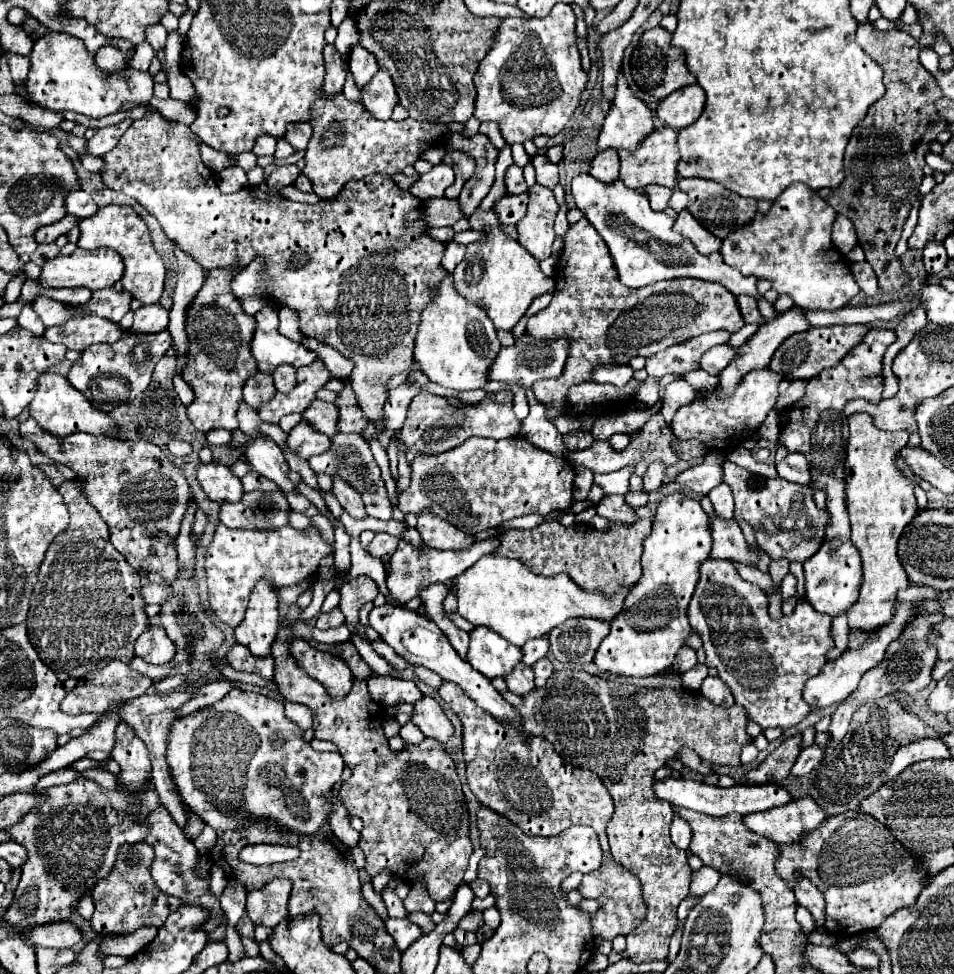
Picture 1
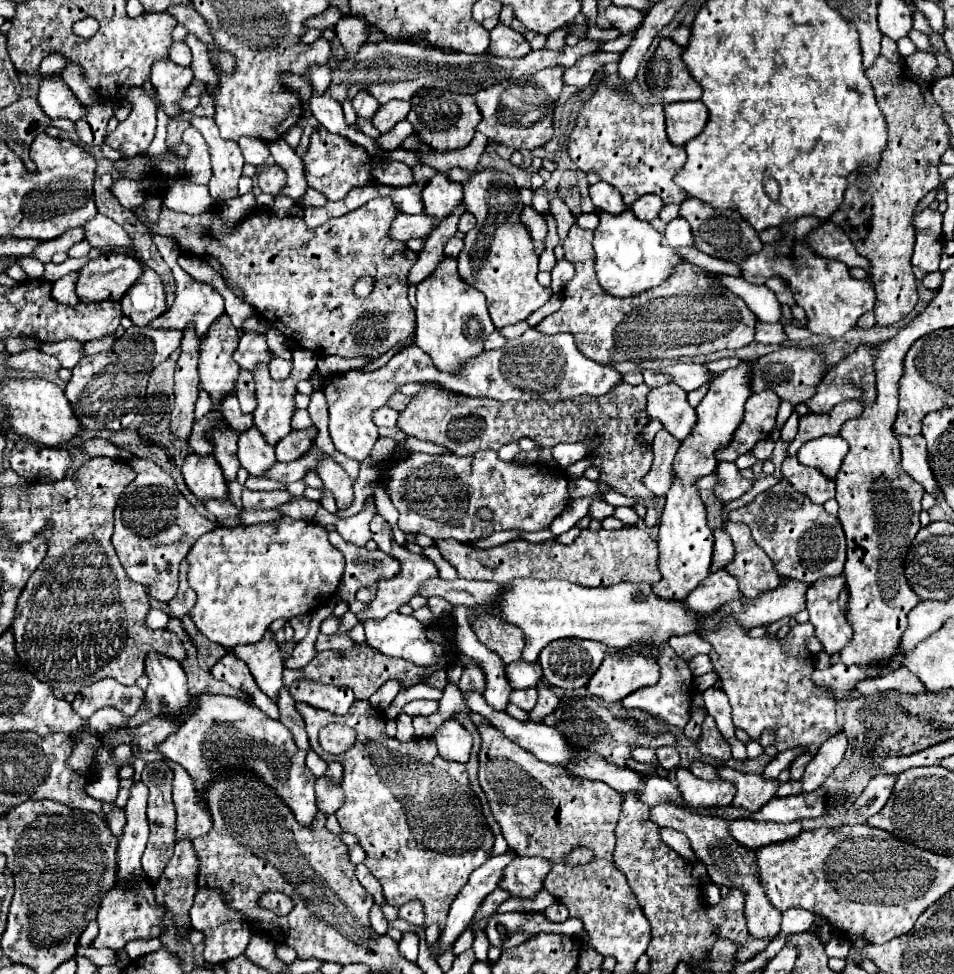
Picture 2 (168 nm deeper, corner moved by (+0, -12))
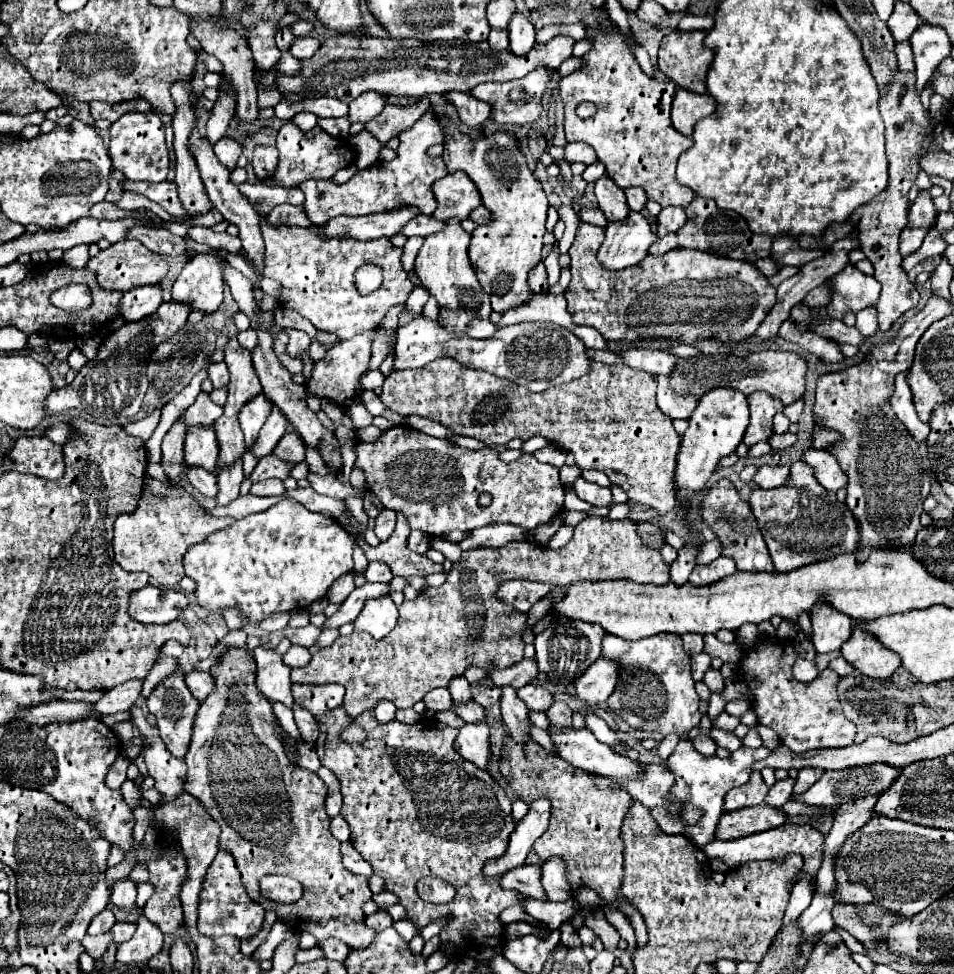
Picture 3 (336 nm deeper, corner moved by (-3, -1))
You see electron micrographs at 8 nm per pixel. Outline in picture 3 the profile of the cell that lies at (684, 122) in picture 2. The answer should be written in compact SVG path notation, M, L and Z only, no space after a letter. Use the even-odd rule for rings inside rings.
M677 89L671 109L671 121L673 127L681 133L691 137L693 127L703 117L709 117L717 109L717 101L711 95L699 95L687 89Z

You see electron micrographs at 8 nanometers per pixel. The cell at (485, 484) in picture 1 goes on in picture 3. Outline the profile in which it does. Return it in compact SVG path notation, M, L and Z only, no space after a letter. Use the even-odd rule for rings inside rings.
M393 427L383 431L375 443L355 445L357 461L355 465L365 471L367 489L375 493L387 509L403 511L411 529L419 529L427 535L445 535L449 531L473 531L491 523L513 523L523 525L527 531L535 529L541 523L547 523L561 513L565 501L565 487L559 481L559 469L547 463L539 463L533 455L525 453L517 461L505 463L499 459L499 453L491 447L471 451L461 449L447 439L437 439L409 427ZM479 493L491 493L493 501L487 509L479 509Z

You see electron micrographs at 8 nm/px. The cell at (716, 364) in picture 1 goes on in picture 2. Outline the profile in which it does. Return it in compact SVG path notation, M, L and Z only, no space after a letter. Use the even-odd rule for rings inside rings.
M676 362L660 368L660 372L670 376L672 382L676 382L686 392L692 392L710 380L710 372L706 370L706 366L694 362Z

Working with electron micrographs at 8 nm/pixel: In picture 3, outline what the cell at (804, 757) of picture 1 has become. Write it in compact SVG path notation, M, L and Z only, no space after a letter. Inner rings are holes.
M783 779L783 781L777 781L771 789L769 789L769 793L767 793L767 797L765 797L765 803L769 805L769 807L781 807L783 803L787 803L789 801L789 797L791 797L791 793L793 793L793 785L795 785L795 779Z

